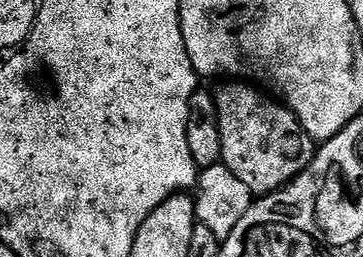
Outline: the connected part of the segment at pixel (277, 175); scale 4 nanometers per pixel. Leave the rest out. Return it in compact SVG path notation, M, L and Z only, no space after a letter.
M227 81L216 87L213 94L221 129L222 166L245 181L252 196L271 195L286 187L314 161L316 140L303 132L295 114L282 102L243 81Z

